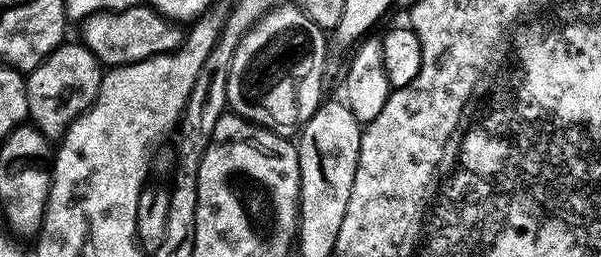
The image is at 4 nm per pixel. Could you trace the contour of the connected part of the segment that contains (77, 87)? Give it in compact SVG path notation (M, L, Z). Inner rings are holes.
M60 44L26 77L29 102L27 115L30 123L42 130L48 138L62 137L69 125L95 103L104 71L104 65L100 64L86 44Z

